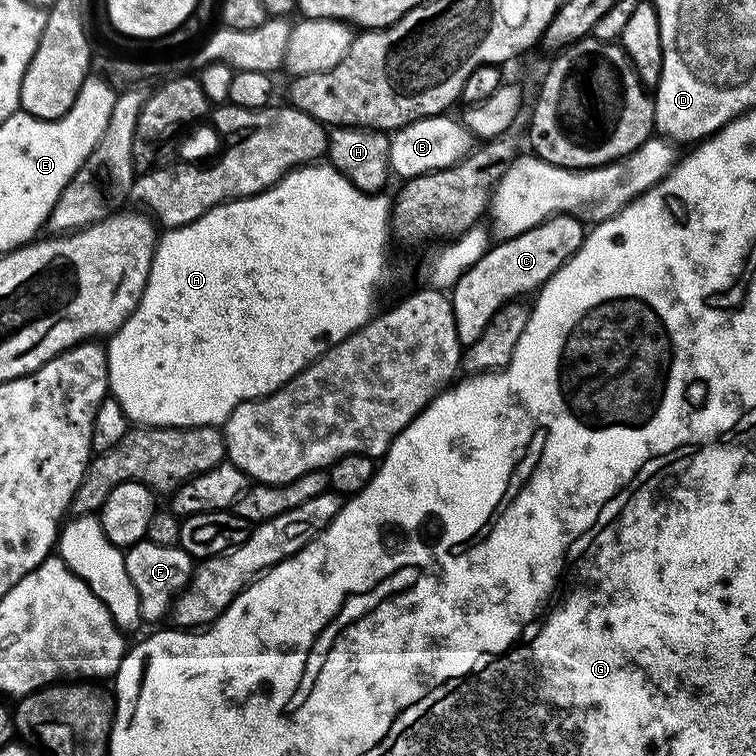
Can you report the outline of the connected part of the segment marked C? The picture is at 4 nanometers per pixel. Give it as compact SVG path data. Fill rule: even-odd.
M561 214L550 216L538 226L517 236L512 236L509 240L493 243L484 256L478 258L478 262L474 262L474 266L466 269L458 278L458 282L453 284L450 289L454 306L454 326L458 326L458 338L461 345L467 346L478 342L478 334L482 334L482 330L486 330L490 318L494 318L494 314L498 314L498 310L502 310L502 306L506 306L512 300L527 297L527 292L535 293L543 288L544 283L582 246L585 235L586 228L581 221L577 220L575 216Z

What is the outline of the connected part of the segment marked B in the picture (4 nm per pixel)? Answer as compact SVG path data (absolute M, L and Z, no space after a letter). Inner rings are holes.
M441 114L439 116L431 116L430 118L424 118L424 119L418 119L416 122L408 123L406 126L396 129L393 134L389 137L389 140L391 142L390 144L390 170L396 175L396 173L400 176L399 179L405 180L405 179L412 179L414 177L418 177L422 175L423 173L433 172L434 170L438 169L446 169L450 166L457 164L458 161L464 160L465 157L469 155L469 153L474 149L476 146L476 137L473 135L471 131L465 125L463 124L463 121L460 121L459 119L452 119L450 118L451 115L448 114Z

